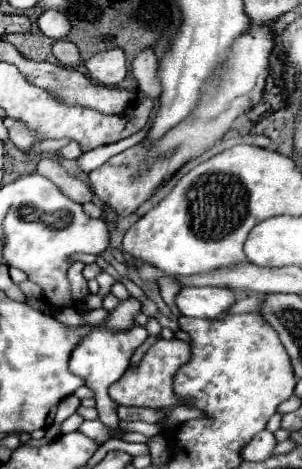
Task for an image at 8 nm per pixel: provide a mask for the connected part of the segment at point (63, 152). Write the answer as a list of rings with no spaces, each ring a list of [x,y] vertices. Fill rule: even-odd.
[[[70,141],[66,147],[56,151],[56,157],[62,157],[62,159],[76,159],[78,155],[82,155],[82,149],[76,141]]]

